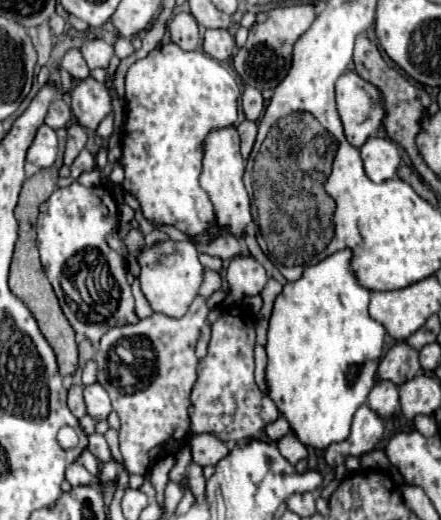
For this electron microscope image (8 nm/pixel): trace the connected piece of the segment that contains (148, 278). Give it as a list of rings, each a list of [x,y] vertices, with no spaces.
[[[165,240],[153,248],[147,248],[143,254],[139,254],[141,264],[141,290],[151,304],[153,312],[181,318],[189,304],[193,302],[201,282],[203,282],[203,266],[199,262],[199,252],[193,242],[173,242]]]

